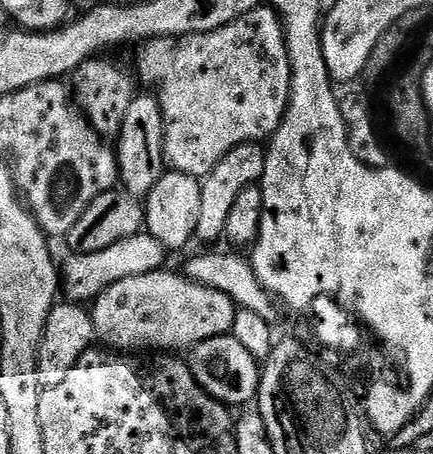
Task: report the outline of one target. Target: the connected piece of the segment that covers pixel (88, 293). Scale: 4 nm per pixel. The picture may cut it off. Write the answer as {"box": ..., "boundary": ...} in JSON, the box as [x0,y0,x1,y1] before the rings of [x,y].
{"box":[60,230,168,302],"boundary":[[[145,230],[132,234],[132,238],[124,238],[121,242],[108,246],[108,250],[96,250],[96,254],[67,255],[66,265],[63,263],[60,268],[60,276],[64,281],[65,299],[70,302],[93,302],[97,300],[101,292],[108,290],[116,282],[124,282],[124,278],[136,278],[140,274],[152,274],[159,271],[165,265],[162,263],[165,262],[166,256],[168,256],[168,250],[164,245],[156,242],[156,238],[152,238]]]}

